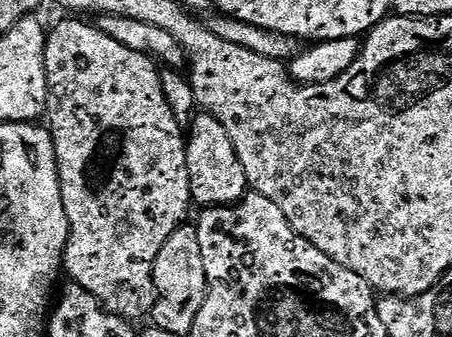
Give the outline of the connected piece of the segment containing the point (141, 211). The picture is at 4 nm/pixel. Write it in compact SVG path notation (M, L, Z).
M68 17L56 28L47 32L48 40L44 56L46 57L46 73L48 74L48 109L46 123L52 133L54 149L56 150L56 164L60 174L60 192L68 218L68 244L64 246L64 261L62 264L66 275L77 287L86 289L99 301L105 311L111 315L117 315L129 321L137 321L143 317L151 316L156 304L156 286L154 285L154 261L158 261L158 253L162 253L162 245L185 222L188 215L188 207L193 206L192 190L190 189L190 173L186 169L186 142L185 132L180 122L174 117L170 105L166 101L166 93L162 93L162 81L160 80L161 68L157 60L151 55L143 55L134 49L126 49L126 45L118 45L114 37L106 37L91 22L83 23L83 18Z

